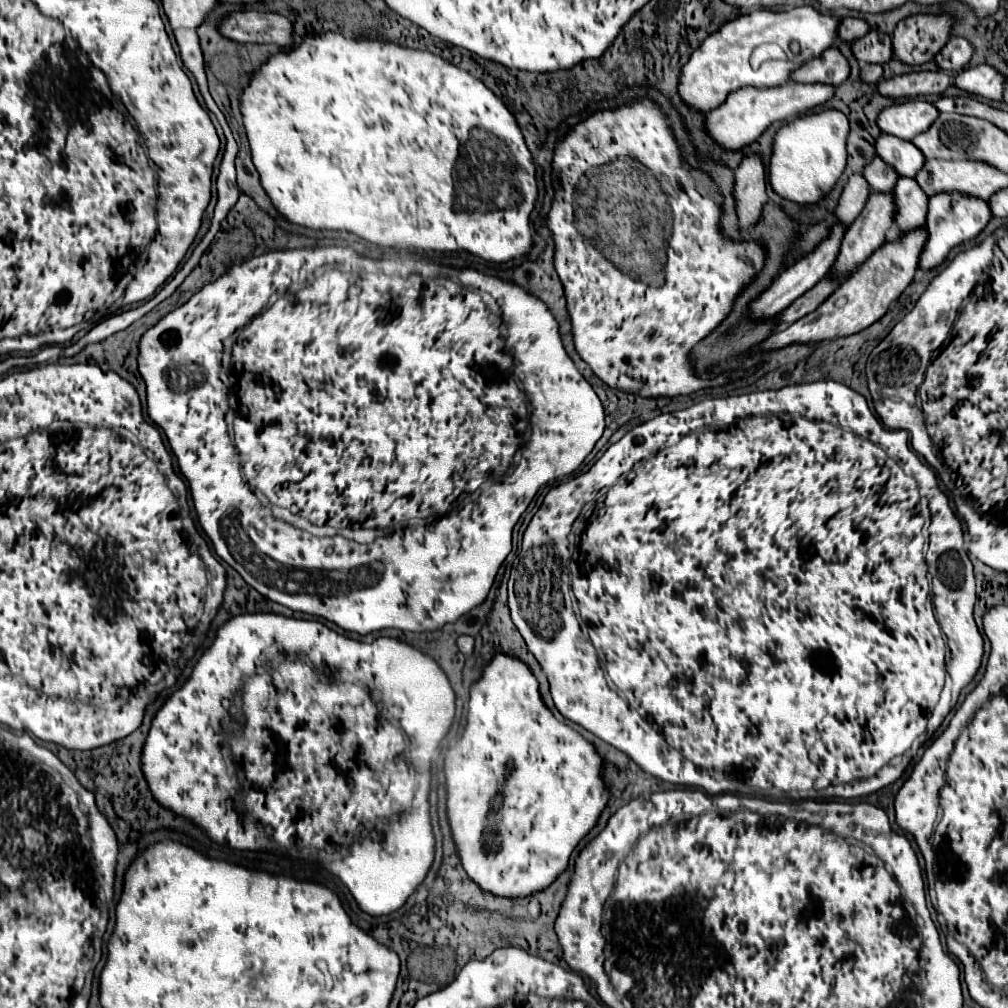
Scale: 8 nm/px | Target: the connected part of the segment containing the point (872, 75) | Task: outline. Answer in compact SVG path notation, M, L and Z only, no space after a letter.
M863 65L859 75L861 75L861 81L875 85L883 77L883 69L881 69L881 65Z

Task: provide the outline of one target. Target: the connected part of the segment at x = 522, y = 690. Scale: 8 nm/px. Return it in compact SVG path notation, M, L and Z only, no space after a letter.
M497 653L493 657L493 661L483 669L481 679L477 679L471 685L469 691L469 711L467 711L467 725L465 731L461 735L461 739L449 747L447 755L445 755L445 765L443 765L443 775L445 775L445 791L447 791L447 819L449 819L449 827L451 827L451 839L455 843L457 855L461 859L461 867L465 869L465 873L469 875L469 879L473 883L477 883L477 887L481 887L483 891L497 895L497 897L529 897L529 895L537 895L541 891L545 891L559 873L563 873L569 867L569 859L573 849L579 845L579 841L597 825L599 815L603 813L607 801L609 801L609 787L605 785L605 779L601 775L601 755L597 753L595 745L591 741L587 741L585 737L581 737L575 729L571 729L567 723L559 721L543 703L541 693L539 693L539 683L533 675L533 671L529 671L527 663L521 663L521 659L513 659L511 655L505 653Z

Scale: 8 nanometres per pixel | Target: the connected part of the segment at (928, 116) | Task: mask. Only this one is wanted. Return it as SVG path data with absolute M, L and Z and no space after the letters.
M913 99L885 107L877 117L877 127L881 133L911 141L915 135L923 133L937 119L937 115L939 111L933 107L933 103Z

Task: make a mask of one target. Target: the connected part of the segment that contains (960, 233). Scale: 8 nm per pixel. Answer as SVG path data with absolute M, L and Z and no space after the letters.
M943 193L933 195L929 199L929 213L927 213L927 225L925 225L927 243L919 257L919 269L929 271L941 265L953 247L975 239L981 233L981 229L989 223L989 219L991 219L991 211L987 201L969 199L961 195L943 195Z

